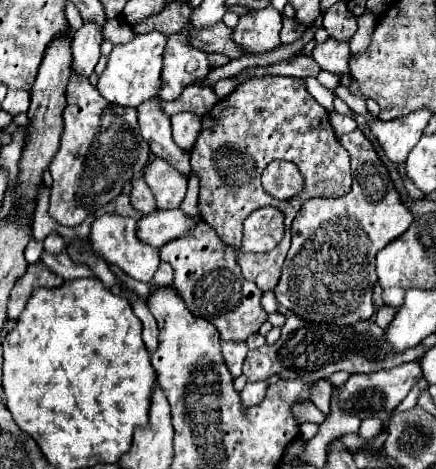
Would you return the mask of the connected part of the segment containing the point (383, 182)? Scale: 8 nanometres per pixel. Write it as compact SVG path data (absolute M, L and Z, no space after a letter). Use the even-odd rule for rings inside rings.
M353 130L339 142L351 156L353 188L341 198L311 198L301 206L291 226L291 250L275 296L281 306L303 320L355 324L357 320L369 320L375 312L371 296L377 282L377 252L397 240L411 226L413 216L403 206L387 168L365 134Z

